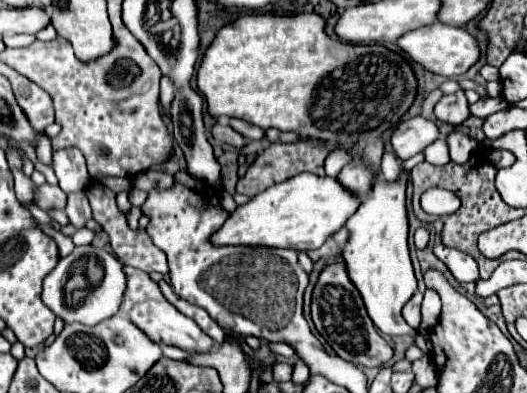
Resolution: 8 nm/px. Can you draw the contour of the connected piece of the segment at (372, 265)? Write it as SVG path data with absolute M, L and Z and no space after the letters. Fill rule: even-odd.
M423 153L403 161L401 179L395 183L377 179L371 195L361 203L361 207L349 217L349 241L343 249L343 261L349 267L349 277L359 287L365 301L367 313L373 323L385 335L407 335L413 329L401 317L403 305L417 291L417 279L413 275L413 265L407 247L407 211L405 211L405 183L407 173L425 159Z

